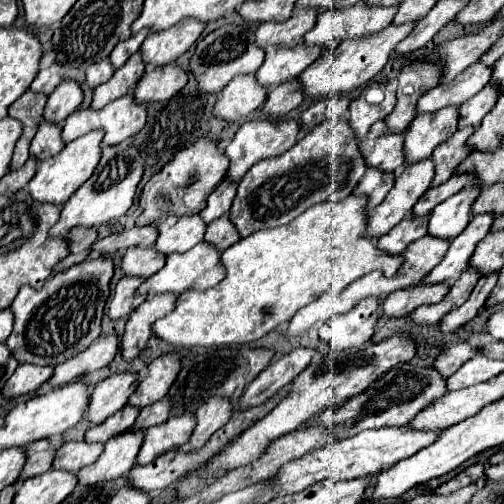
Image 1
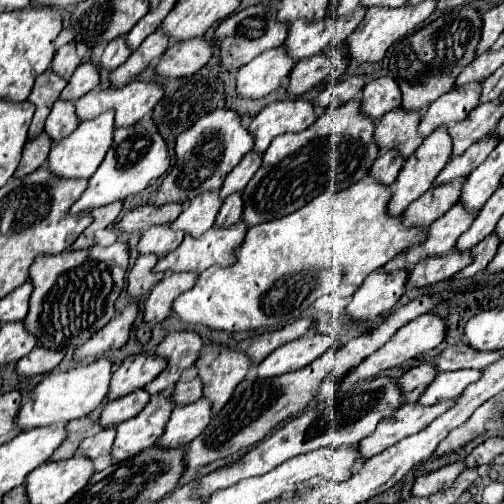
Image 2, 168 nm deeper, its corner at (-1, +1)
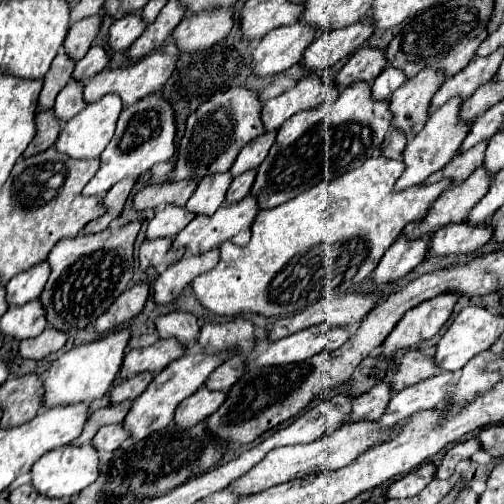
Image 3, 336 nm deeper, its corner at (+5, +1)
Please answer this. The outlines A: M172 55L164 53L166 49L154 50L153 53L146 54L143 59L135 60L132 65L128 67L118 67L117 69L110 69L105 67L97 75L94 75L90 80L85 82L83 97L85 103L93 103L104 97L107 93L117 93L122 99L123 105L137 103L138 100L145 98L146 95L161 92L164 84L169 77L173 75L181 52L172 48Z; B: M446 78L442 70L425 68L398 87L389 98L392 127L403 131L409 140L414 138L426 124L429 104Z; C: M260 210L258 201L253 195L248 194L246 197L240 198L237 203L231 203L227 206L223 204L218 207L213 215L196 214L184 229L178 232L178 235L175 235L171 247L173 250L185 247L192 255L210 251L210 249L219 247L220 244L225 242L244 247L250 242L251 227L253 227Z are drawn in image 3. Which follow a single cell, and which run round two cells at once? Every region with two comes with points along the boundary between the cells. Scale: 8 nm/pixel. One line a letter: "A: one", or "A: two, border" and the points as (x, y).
A: one
B: one
C: one

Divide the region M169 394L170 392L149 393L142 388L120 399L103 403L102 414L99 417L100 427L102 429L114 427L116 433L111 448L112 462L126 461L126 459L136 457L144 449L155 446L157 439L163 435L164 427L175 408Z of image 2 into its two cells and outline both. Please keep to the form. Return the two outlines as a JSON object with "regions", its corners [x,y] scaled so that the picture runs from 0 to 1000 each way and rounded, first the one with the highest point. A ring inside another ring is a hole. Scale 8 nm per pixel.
{"regions":[[[[282,770],[248,784],[248,788],[238,788],[238,792],[210,796],[204,800],[202,821],[196,827],[198,847],[216,851],[270,827],[290,808],[298,786],[302,786],[302,780],[290,778]]],[[[337,778],[302,780],[294,802],[270,827],[226,847],[230,865],[220,889],[222,917],[250,915],[286,891],[308,885],[347,810],[335,782]]]]}

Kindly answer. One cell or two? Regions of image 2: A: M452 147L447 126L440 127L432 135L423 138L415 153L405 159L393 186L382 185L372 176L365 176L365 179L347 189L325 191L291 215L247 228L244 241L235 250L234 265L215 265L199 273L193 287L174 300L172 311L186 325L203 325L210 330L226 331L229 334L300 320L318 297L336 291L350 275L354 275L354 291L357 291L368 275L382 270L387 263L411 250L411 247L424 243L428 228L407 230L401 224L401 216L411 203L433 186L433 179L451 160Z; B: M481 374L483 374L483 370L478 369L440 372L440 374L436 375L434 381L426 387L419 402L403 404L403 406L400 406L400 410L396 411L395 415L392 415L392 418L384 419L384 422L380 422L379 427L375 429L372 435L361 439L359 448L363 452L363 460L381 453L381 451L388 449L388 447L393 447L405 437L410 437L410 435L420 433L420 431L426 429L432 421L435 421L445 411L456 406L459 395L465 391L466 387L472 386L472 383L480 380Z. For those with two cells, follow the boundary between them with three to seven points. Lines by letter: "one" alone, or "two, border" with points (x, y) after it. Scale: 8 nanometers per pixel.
A: two, border (393, 186), (386, 211), (391, 216), (400, 216)
B: two, border (456, 398), (452, 397), (433, 403), (418, 402)

